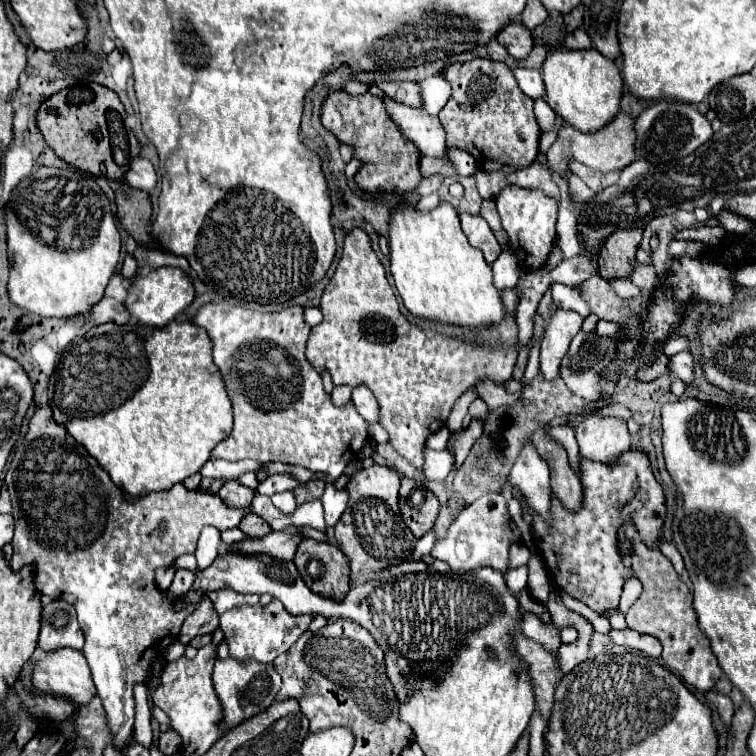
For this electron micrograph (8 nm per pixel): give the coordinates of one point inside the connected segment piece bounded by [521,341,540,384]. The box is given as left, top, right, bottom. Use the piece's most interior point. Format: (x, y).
(532, 370)

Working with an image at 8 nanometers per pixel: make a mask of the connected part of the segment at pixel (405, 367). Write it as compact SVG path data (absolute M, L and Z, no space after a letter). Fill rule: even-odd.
M362 228L350 230L348 236L344 238L342 258L340 258L340 262L338 262L338 268L336 268L332 280L330 280L328 286L324 288L324 296L322 296L320 308L322 308L324 320L310 330L310 338L308 338L308 346L306 346L306 358L312 362L312 366L314 366L318 372L320 372L320 370L330 370L334 384L350 384L352 388L358 386L358 384L366 384L366 386L374 392L374 396L378 398L378 404L380 404L380 424L390 432L390 444L392 444L404 458L408 458L416 468L420 468L420 470L422 470L422 462L424 462L424 460L422 460L422 450L424 450L424 446L426 446L426 440L428 440L430 434L438 432L438 430L446 424L446 418L448 418L448 414L450 414L454 402L456 402L468 388L472 388L478 378L490 378L490 380L494 380L494 382L498 382L498 384L504 384L504 382L508 382L508 380L512 378L512 370L514 370L516 354L518 354L518 346L516 346L514 342L512 342L512 344L500 344L500 346L496 346L496 348L492 348L492 346L480 346L480 344L476 344L476 342L466 342L466 340L460 340L460 338L450 338L450 336L442 336L442 334L436 334L436 332L418 328L416 324L412 324L410 320L406 320L406 318L402 316L402 312L400 312L400 308L398 308L398 300L396 300L396 296L394 296L394 292L392 292L388 280L386 280L384 266L382 266L382 262L378 260L376 252L372 250L370 238L366 236L366 232L364 232Z

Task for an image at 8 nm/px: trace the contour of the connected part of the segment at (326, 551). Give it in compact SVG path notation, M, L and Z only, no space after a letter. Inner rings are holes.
M304 540L300 542L294 564L306 580L306 586L312 588L312 592L318 592L320 596L326 596L330 600L344 600L346 592L350 590L350 560L332 544L326 542L314 542L314 540ZM308 560L320 560L326 568L322 578L312 578L306 572Z

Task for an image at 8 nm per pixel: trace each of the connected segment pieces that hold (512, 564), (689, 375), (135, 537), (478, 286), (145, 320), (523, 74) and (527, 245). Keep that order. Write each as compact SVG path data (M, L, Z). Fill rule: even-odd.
M516 542L510 546L510 558L508 558L509 569L527 565L530 559L530 550L524 542Z
M678 352L678 354L668 358L668 368L680 380L692 382L692 378L694 378L694 356L688 352Z
M40 406L32 420L20 450L16 448L14 460L6 470L4 484L10 492L12 516L16 522L14 532L14 554L12 554L12 568L20 570L26 564L36 562L36 588L40 594L50 598L62 598L72 604L78 612L80 628L86 636L86 646L82 654L86 656L94 684L98 688L98 696L102 700L108 728L114 736L114 748L124 752L126 744L132 738L134 728L134 684L144 684L150 674L150 664L160 658L162 648L172 644L178 638L180 626L184 618L194 612L198 604L190 602L184 608L176 610L174 602L182 596L168 598L154 580L154 570L160 566L170 566L182 554L192 554L196 550L196 542L200 530L204 526L214 526L218 530L228 530L240 524L246 510L232 508L224 504L218 494L198 490L186 490L182 482L174 484L170 490L150 492L142 498L126 496L104 472L104 468L86 454L82 444L76 440L52 418L50 406Z
M440 202L430 212L420 212L416 206L398 204L390 210L388 220L388 244L390 244L390 272L398 294L406 308L420 318L476 328L488 322L500 322L506 308L500 300L500 292L492 284L492 270L486 264L482 252L474 248L460 228L460 214L450 202Z
M162 266L162 268L154 268L150 272L146 272L144 276L136 276L128 290L128 298L124 304L126 304L128 312L140 324L162 328L192 304L194 294L196 294L196 290L194 290L192 278L182 268Z
M516 68L514 70L514 76L516 76L522 92L526 96L530 96L532 100L538 100L538 98L544 98L546 96L546 90L544 90L544 84L542 84L542 74L538 70Z
M506 186L496 196L496 208L502 220L502 226L508 234L510 250L522 262L522 266L530 270L538 270L544 266L548 254L554 248L556 238L556 214L558 204L552 196L548 196L540 188L522 188L522 186Z

